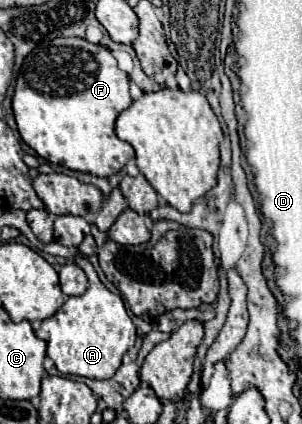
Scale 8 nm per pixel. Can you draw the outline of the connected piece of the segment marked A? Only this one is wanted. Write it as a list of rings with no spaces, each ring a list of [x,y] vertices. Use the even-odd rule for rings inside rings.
[[[79,255],[75,259],[89,277],[89,289],[79,297],[69,297],[63,307],[41,323],[35,331],[39,339],[47,341],[47,355],[55,367],[65,375],[79,375],[91,379],[109,379],[121,365],[123,355],[135,345],[137,327],[125,311],[125,303],[119,295],[111,293],[97,277],[93,265]]]

